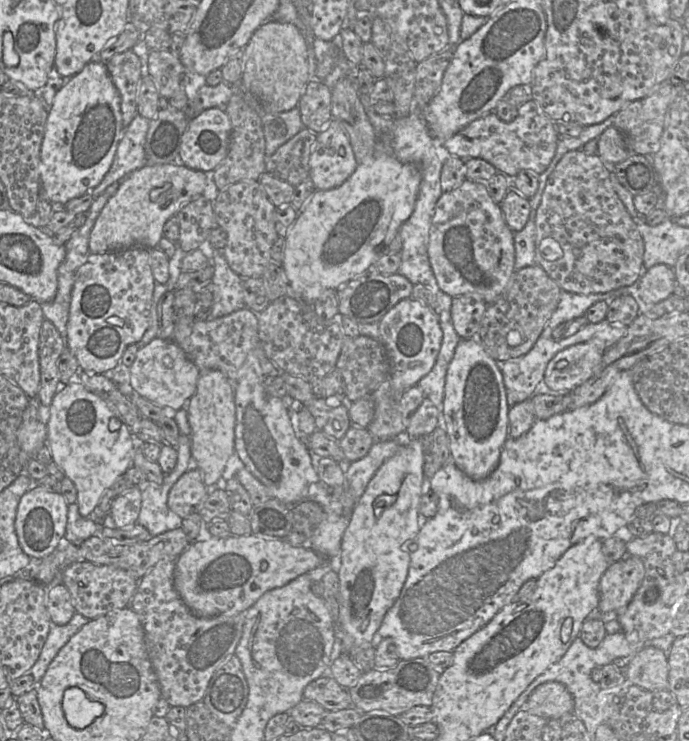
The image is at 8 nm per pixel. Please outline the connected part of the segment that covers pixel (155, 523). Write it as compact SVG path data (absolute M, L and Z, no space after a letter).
M187 410L177 411L174 420L180 433L176 447L176 465L171 473L165 474L162 484L148 481L141 488L141 507L137 523L146 528L153 537L169 530L182 528L183 519L168 508L167 499L171 487L188 471L191 458L191 452L188 452L191 428Z

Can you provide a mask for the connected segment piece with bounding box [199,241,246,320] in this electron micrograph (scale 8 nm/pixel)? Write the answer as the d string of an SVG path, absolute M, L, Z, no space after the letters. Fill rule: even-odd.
M207 241L199 249L204 252L214 268L212 277L214 301L209 320L226 316L246 307L243 298L243 278L228 265L224 249L212 248Z

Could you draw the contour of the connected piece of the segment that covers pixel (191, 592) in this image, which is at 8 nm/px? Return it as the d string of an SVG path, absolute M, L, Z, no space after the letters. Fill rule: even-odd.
M229 535L223 538L193 541L177 558L174 572L174 586L190 610L199 617L235 615L245 613L257 600L274 588L279 588L298 576L308 573L327 563L311 548L293 546L285 539L249 535Z

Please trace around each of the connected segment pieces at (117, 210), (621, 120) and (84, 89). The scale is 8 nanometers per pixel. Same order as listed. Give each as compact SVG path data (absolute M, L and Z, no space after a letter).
M174 164L146 165L119 182L119 188L110 197L95 221L89 238L89 249L91 253L105 253L130 247L155 248L164 236L164 225L171 217L176 216L181 208L202 195L210 197L214 208L215 193L218 191L212 181L212 176L203 171Z
M663 82L646 97L627 104L613 115L613 126L623 134L632 153L646 157L653 156L658 151L666 114L672 101L672 88L669 82Z
M95 58L88 62L83 69L77 74L66 79L64 86L56 94L51 108L49 107L48 120L45 128L45 136L41 147L41 158L40 158L40 183L41 188L45 192L46 197L56 206L63 207L69 200L78 198L91 192L93 188L100 184L106 173L109 171L114 156L118 147L118 143L124 133L124 126L122 123L122 115L120 108L120 95L112 82L112 79L108 73L106 62Z

